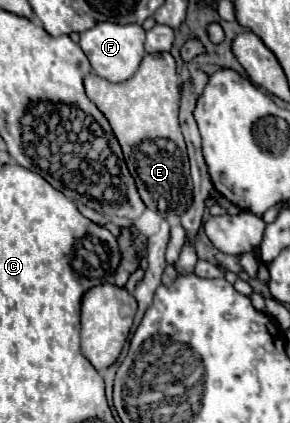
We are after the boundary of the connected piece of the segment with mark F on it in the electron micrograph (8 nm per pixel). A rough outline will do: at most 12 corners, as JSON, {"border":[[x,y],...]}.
{"border":[[102,22],[80,34],[100,78],[130,80],[146,54],[140,24]]}

